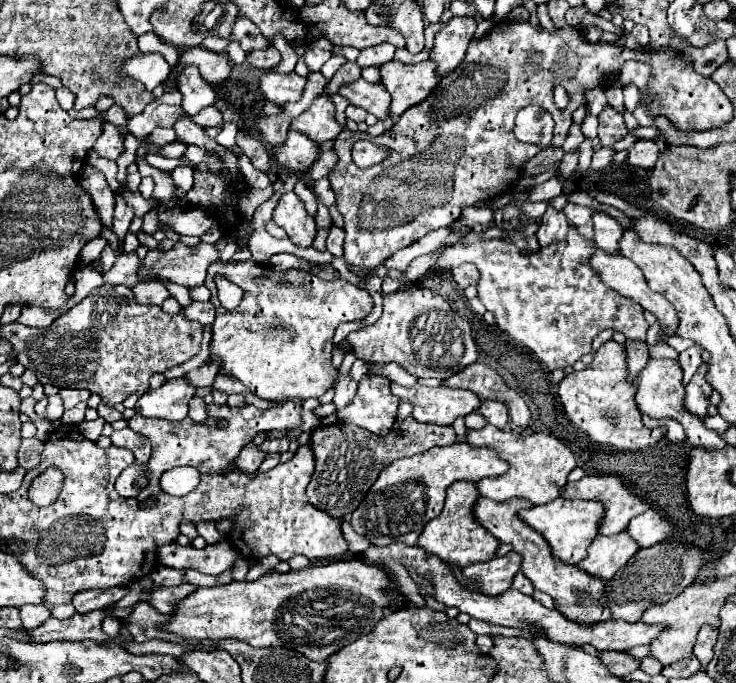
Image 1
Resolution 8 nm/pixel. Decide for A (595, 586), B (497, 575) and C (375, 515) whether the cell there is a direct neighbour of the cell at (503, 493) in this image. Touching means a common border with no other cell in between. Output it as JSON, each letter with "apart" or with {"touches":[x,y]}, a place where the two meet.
{"A":{"touches":[507,499]},"B":"apart","C":{"touches":[497,454]}}

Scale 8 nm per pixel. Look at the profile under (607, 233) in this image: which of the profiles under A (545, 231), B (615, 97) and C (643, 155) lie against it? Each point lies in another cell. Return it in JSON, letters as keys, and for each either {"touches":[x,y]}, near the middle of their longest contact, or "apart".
{"A":"apart","B":"apart","C":"apart"}

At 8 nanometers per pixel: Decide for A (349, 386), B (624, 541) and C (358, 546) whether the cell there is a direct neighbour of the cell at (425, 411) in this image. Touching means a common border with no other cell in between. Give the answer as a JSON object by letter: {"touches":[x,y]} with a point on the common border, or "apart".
{"A":"apart","B":"apart","C":"apart"}

